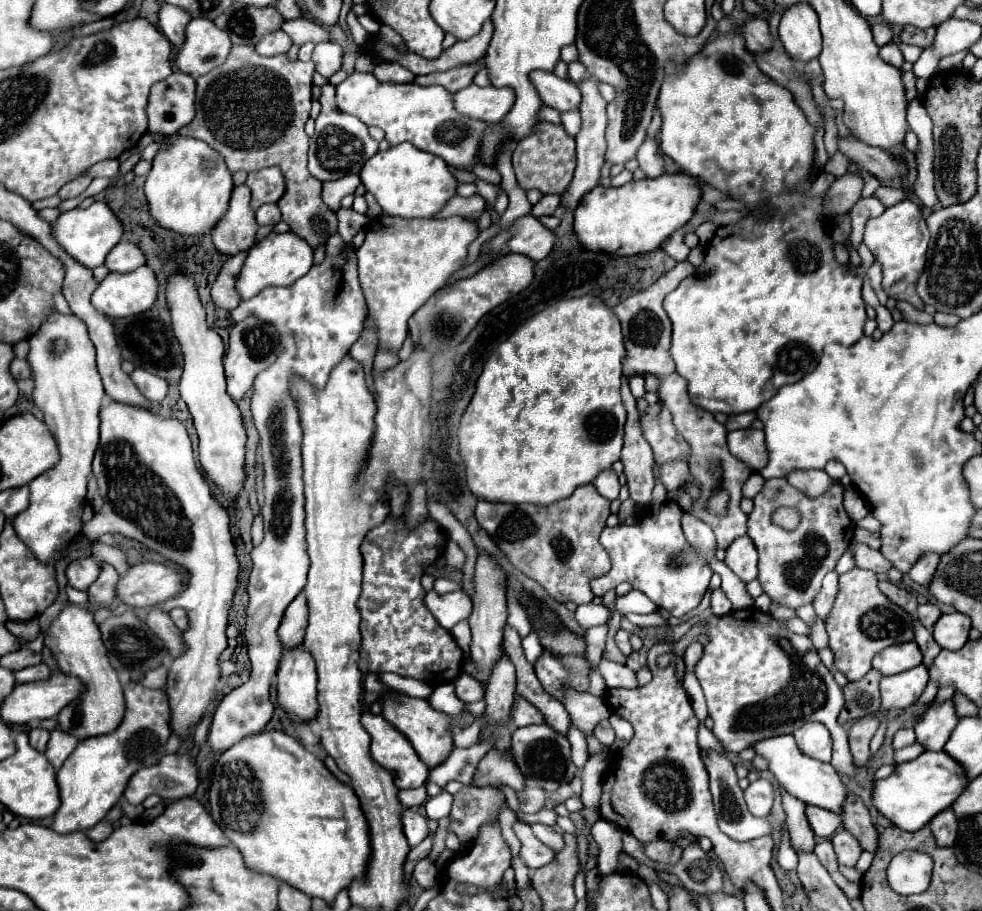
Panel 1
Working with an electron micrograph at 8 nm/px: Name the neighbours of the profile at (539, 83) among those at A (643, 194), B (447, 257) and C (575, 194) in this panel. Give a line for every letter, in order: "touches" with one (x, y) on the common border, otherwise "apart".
A: apart
B: apart
C: touches (580, 95)

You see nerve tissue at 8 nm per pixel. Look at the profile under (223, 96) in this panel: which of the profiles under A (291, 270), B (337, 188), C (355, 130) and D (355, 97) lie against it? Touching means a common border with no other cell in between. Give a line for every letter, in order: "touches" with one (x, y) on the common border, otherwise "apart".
A: touches (303, 239)
B: touches (323, 200)
C: touches (306, 163)
D: apart

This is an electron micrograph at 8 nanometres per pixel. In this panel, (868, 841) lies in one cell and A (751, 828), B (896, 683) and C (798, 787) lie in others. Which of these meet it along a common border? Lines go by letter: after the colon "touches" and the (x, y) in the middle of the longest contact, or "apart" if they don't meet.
A: apart
B: apart
C: touches (842, 806)

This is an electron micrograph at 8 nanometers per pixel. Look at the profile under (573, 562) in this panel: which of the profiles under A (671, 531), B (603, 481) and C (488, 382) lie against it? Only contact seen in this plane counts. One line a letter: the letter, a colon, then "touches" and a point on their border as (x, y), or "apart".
A: touches (607, 553)
B: touches (599, 492)
C: touches (534, 503)

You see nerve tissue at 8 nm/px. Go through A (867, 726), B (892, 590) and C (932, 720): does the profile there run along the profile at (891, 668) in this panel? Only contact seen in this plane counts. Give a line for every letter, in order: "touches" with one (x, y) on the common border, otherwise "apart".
A: apart
B: apart
C: apart

